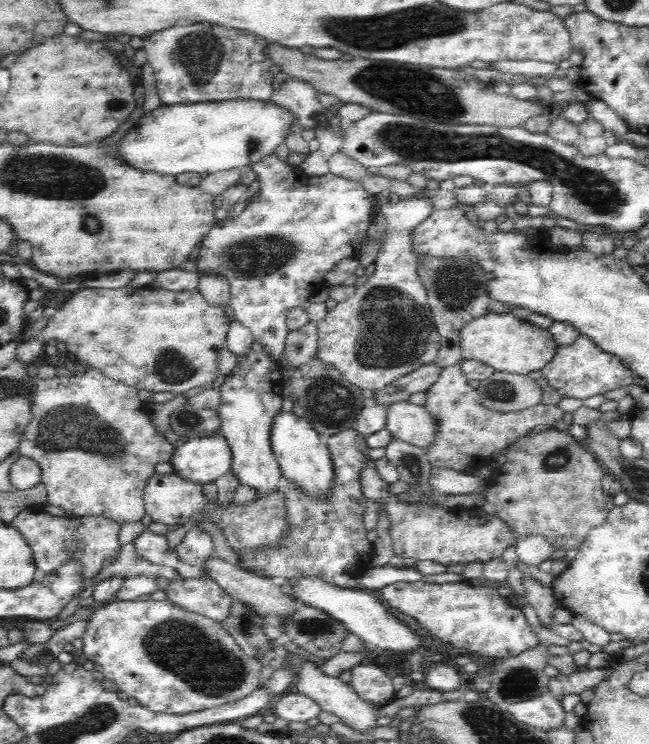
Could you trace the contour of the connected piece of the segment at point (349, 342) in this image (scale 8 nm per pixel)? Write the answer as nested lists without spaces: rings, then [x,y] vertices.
[[[386,194],[375,199],[382,199],[380,210],[386,218],[383,245],[374,263],[376,270],[363,286],[356,288],[354,296],[338,303],[318,322],[316,354],[322,363],[336,367],[350,384],[374,393],[392,385],[400,376],[434,363],[441,346],[412,247],[414,228],[432,214],[434,206],[424,194],[413,194],[396,203],[390,203]]]

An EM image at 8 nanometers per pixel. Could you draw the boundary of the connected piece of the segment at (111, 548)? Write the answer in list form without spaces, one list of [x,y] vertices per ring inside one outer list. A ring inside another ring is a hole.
[[[28,508],[20,512],[11,525],[20,532],[32,549],[37,572],[52,574],[58,568],[62,568],[70,558],[77,558],[83,579],[90,580],[104,568],[106,560],[113,563],[120,554],[120,525],[103,516],[78,516],[75,521],[53,516],[42,509]]]

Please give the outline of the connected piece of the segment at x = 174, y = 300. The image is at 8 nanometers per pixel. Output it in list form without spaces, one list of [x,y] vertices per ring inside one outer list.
[[[126,286],[124,288],[118,288],[117,290],[107,290],[102,288],[79,288],[78,292],[75,292],[74,296],[55,312],[50,322],[44,330],[35,337],[32,342],[25,342],[18,345],[15,352],[16,360],[24,363],[33,363],[34,359],[39,355],[45,355],[44,348],[46,344],[49,344],[50,340],[56,340],[59,343],[63,343],[66,346],[66,352],[74,354],[76,360],[80,364],[86,364],[87,368],[95,368],[101,370],[104,376],[111,378],[112,380],[119,381],[122,384],[132,386],[138,391],[146,390],[148,392],[172,392],[175,396],[184,394],[193,388],[210,388],[212,382],[218,377],[217,358],[218,350],[225,348],[226,334],[228,334],[228,328],[230,328],[230,320],[226,318],[224,309],[220,306],[211,306],[204,296],[196,289],[190,292],[173,292],[170,290],[164,290],[162,288],[155,288],[152,286],[142,288],[131,288]]]

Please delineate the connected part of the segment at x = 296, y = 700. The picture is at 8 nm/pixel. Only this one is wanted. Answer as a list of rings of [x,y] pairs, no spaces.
[[[294,691],[281,695],[274,701],[274,705],[272,712],[276,712],[275,716],[289,723],[308,722],[323,711],[316,701]]]

